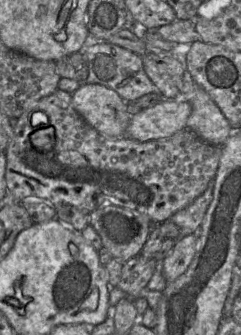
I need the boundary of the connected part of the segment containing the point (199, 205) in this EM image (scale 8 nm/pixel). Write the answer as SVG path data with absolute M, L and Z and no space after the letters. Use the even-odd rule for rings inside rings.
M211 181L207 189L198 198L171 217L170 220L180 229L180 238L197 233L213 199L213 190L214 181Z

